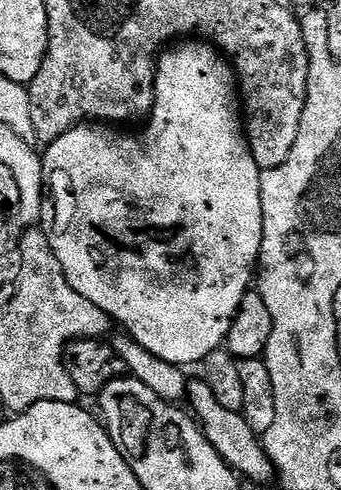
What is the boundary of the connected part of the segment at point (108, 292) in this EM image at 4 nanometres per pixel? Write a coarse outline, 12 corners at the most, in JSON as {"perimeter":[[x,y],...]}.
{"perimeter":[[162,50],[149,128],[44,148],[69,284],[155,357],[224,344],[263,241],[239,80]]}

